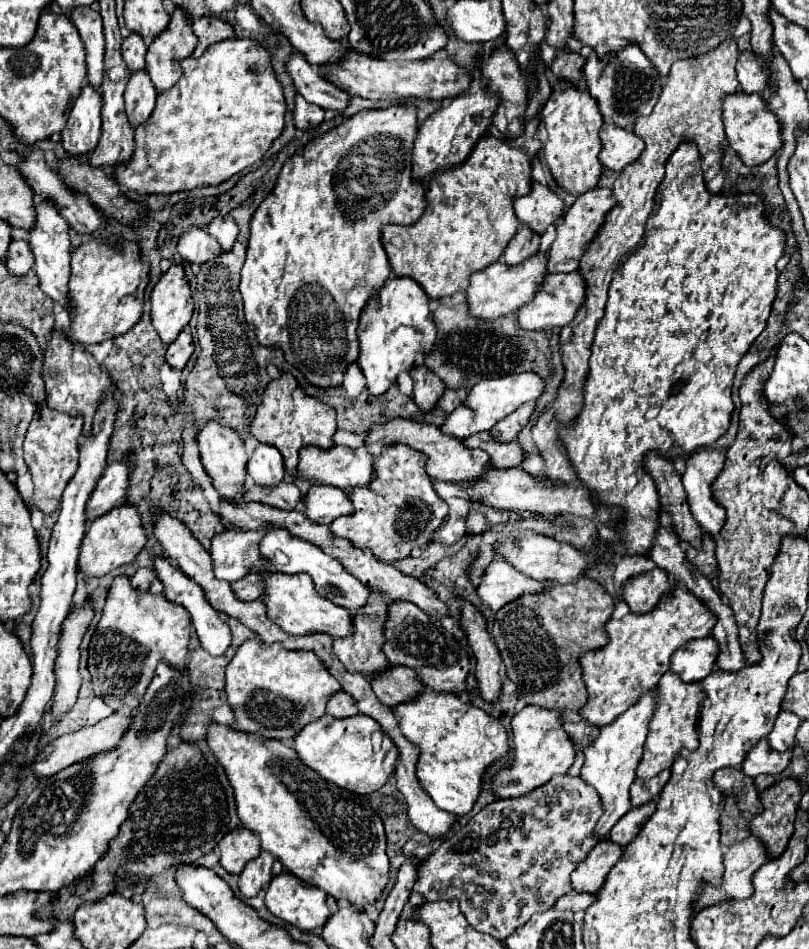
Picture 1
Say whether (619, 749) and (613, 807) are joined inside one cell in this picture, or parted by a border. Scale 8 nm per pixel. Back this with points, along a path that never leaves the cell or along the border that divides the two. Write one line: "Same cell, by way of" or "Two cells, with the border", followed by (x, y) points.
Same cell, by way of (605, 787)

